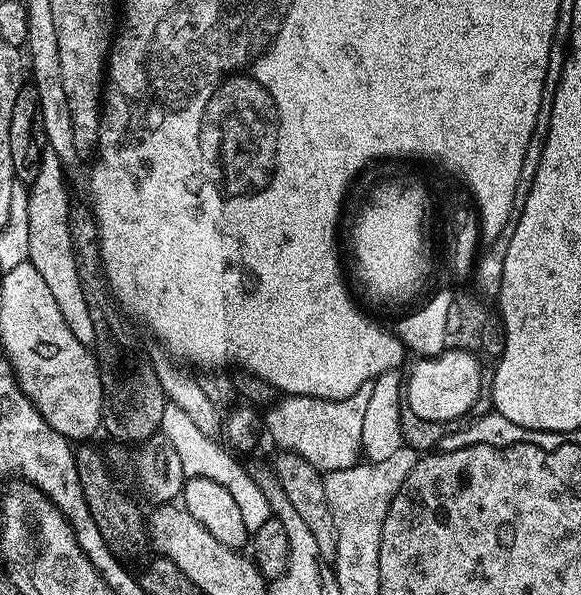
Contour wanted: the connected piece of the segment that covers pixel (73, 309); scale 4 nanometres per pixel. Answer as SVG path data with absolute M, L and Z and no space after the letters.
M43 150L39 173L36 174L34 183L28 187L28 261L40 272L40 277L44 277L52 297L56 297L60 317L68 321L68 329L72 329L76 341L93 348L96 332L92 326L92 317L88 314L88 305L84 302L84 289L80 289L80 273L76 273L76 257L72 249L72 237L68 233L72 196L66 188L66 175L68 171L62 166L60 157L56 157L54 151Z

